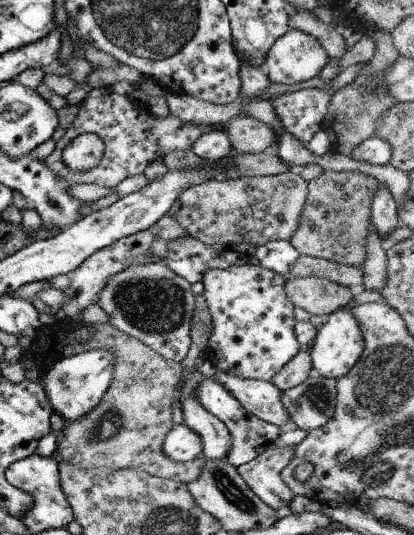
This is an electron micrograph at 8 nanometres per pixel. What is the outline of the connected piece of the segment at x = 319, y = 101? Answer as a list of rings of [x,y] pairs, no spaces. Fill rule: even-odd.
[[[367,62],[345,68],[332,78],[328,84],[325,84],[325,88],[313,87],[297,90],[296,92],[285,92],[285,94],[270,100],[270,105],[273,107],[276,117],[282,122],[282,127],[291,134],[293,138],[297,138],[297,142],[306,145],[311,136],[321,130],[321,124],[325,119],[327,106],[329,106],[329,100],[331,100],[331,94],[335,94],[335,92],[341,90],[343,86],[351,84],[353,78],[361,72],[361,68],[363,68],[365,64],[367,64]]]

